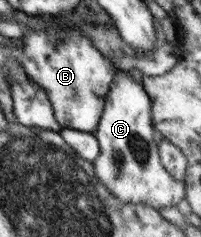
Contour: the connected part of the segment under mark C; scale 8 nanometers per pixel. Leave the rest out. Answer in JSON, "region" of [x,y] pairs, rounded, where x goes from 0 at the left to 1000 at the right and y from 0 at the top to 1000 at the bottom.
{"region":[[[592,295],[522,418],[488,544],[473,553],[498,646],[463,679],[478,747],[607,857],[721,857],[766,882],[881,865],[920,831],[920,768],[871,759],[826,722],[766,599],[751,485],[756,422],[726,380],[647,329],[637,295]]]}

